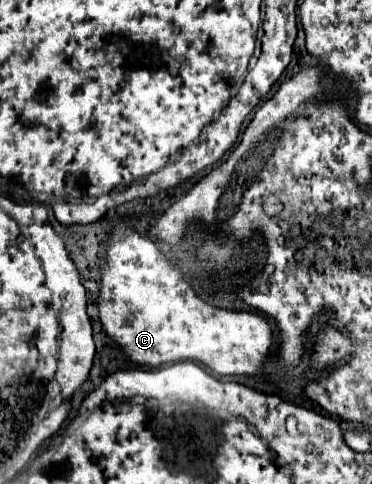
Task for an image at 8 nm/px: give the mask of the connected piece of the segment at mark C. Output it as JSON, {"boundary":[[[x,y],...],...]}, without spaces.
{"boundary":[[[119,223],[113,231],[107,251],[107,265],[101,269],[101,293],[97,299],[99,319],[103,323],[105,333],[121,345],[123,353],[139,363],[157,367],[171,361],[201,361],[209,369],[219,375],[261,375],[261,367],[265,357],[269,355],[271,345],[271,327],[269,323],[255,311],[233,311],[221,309],[205,303],[197,297],[193,287],[181,277],[181,273],[165,261],[163,253],[149,237],[141,237],[127,227],[127,223]]]}

